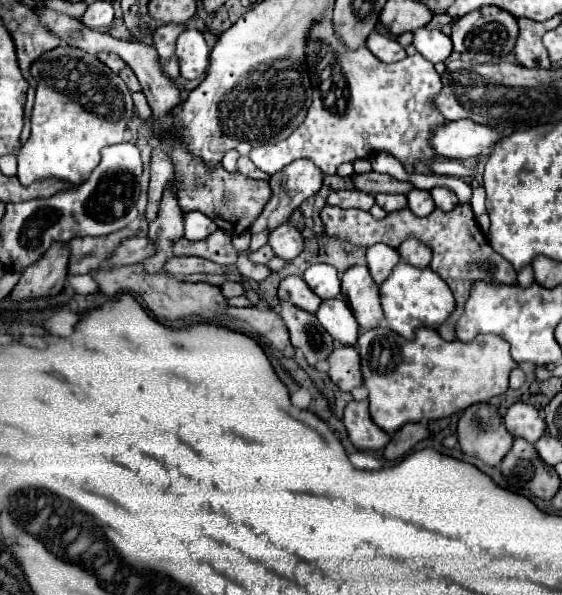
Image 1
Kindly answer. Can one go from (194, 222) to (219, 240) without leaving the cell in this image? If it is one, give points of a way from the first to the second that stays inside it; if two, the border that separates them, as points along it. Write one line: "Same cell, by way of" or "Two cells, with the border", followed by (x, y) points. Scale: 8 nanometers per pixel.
Two cells, with the border (184, 236), (187, 239), (190, 239), (191, 241), (200, 241), (206, 239), (207, 237), (209, 237), (209, 235), (217, 231), (217, 229), (219, 229)

